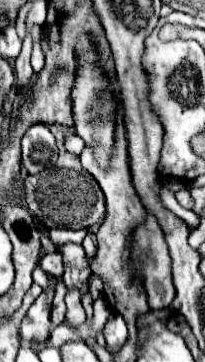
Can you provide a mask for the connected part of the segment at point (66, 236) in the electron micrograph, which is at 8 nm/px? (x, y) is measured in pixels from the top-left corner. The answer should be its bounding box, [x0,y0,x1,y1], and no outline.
[48,228,88,248]

